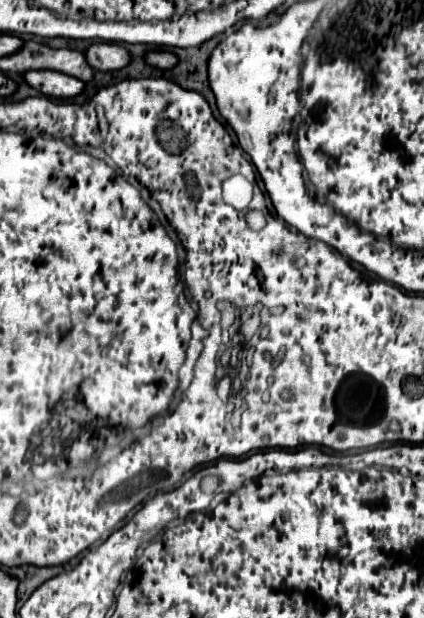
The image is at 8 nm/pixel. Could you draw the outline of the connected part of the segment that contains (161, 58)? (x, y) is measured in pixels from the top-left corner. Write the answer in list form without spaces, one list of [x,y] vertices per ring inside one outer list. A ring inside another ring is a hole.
[[[166,50],[150,52],[150,54],[146,56],[146,60],[148,60],[148,64],[158,66],[158,68],[162,68],[162,70],[166,70],[166,68],[174,68],[174,66],[178,64],[178,56],[172,54],[172,52],[166,52]]]

